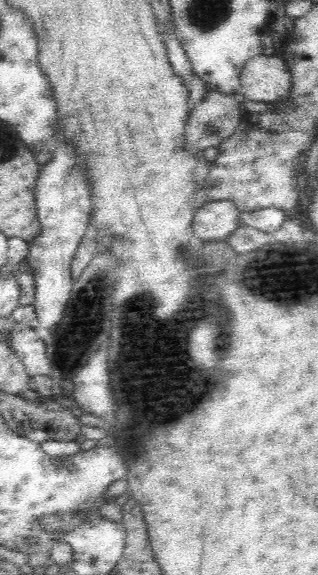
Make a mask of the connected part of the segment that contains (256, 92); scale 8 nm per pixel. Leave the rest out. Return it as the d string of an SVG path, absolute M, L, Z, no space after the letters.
M258 53L248 59L240 71L239 93L245 100L274 103L290 93L290 70L280 53L276 55Z

